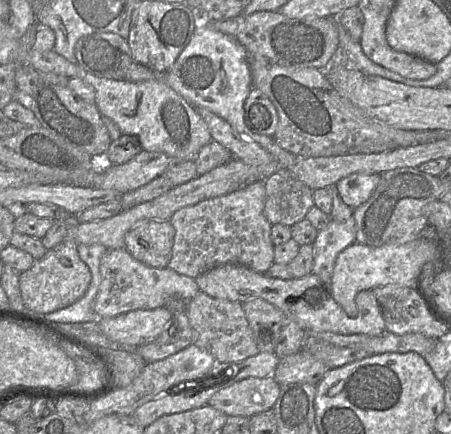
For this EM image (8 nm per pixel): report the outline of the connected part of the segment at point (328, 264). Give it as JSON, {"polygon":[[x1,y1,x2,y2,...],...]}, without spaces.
{"polygon":[[354,217,342,222,331,219,327,227,319,231,313,244,312,274,325,282,330,282,338,255,354,243,356,243]]}

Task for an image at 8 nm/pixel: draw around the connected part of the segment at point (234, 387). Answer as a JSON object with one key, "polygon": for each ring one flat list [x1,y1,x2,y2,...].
{"polygon":[[273,376,249,377,219,390,207,405,227,416,251,417,272,409,279,393,280,385]]}

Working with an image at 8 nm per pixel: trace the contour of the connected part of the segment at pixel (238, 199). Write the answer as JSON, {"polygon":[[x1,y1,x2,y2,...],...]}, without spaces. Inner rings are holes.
{"polygon":[[258,181,225,195,203,200,176,211,170,218,175,228,168,268,191,278,223,264,246,266,265,273,274,263,272,224,264,215,265,184]]}

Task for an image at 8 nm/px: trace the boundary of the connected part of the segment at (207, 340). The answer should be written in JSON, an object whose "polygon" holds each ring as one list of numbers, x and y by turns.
{"polygon":[[199,290,188,301,186,314,193,331,193,344,211,354,217,362,239,362,259,353,242,303,213,298]]}

